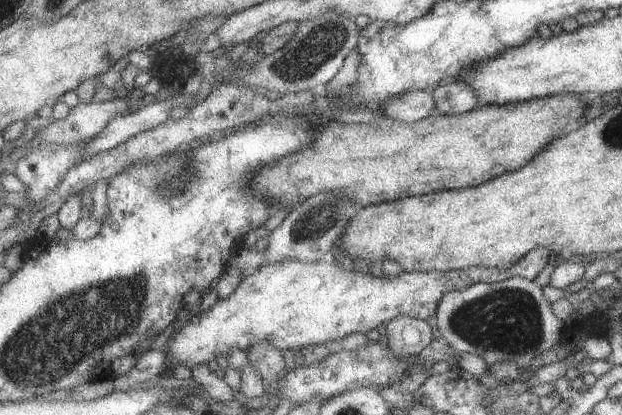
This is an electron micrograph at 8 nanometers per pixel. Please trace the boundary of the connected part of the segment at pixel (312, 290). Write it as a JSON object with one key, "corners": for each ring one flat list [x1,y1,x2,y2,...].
{"corners":[[536,247,506,270,469,267,451,271,403,271,397,277,382,278,341,268,328,258,307,263,295,259,264,263,227,299,219,300,203,314,193,312,193,318,185,327,174,333,168,344,172,366,187,365,197,369,234,350,251,351,261,341,269,341,281,351,323,345,351,333,365,335,377,325,403,315,426,320,436,317,437,306,447,292,479,282,502,282,513,276,533,281,549,263,549,255,551,251,547,247]]}

